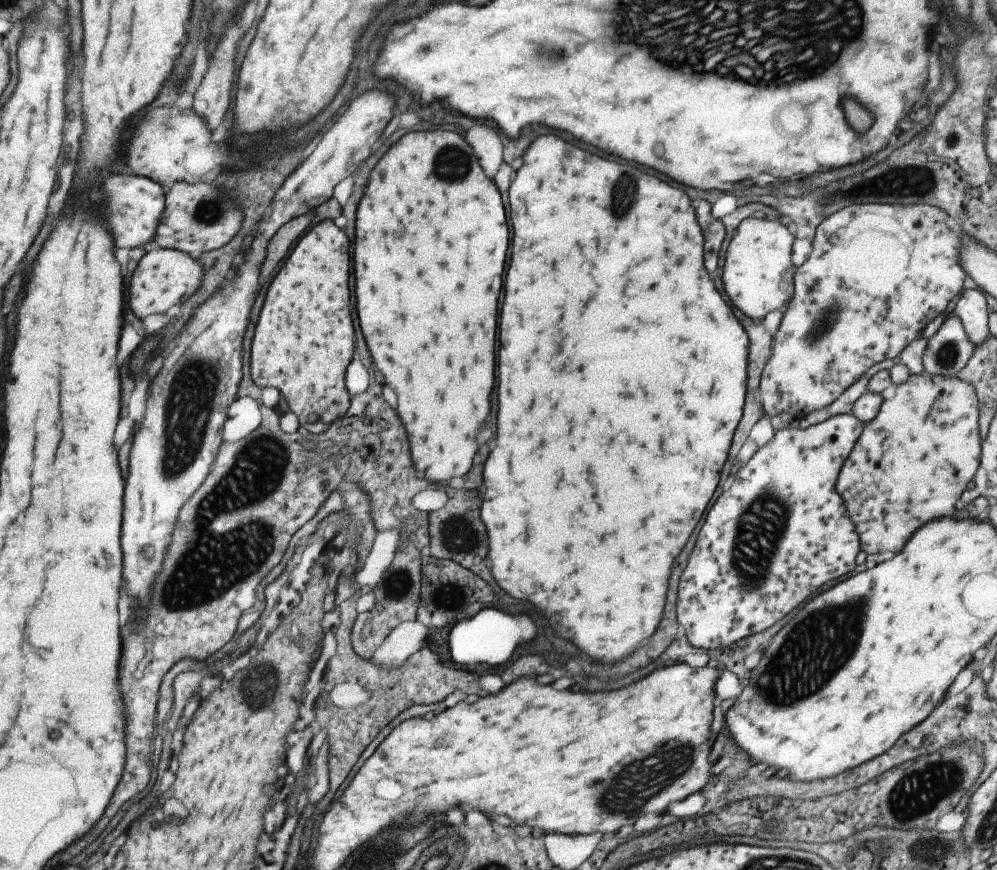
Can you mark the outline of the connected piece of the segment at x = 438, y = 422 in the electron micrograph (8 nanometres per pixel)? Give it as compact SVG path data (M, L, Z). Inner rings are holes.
M425 130L425 132L409 132L397 140L375 164L369 172L363 198L357 204L355 212L355 234L353 234L353 284L355 284L355 302L357 302L357 316L361 324L363 338L367 342L369 354L373 364L381 372L381 378L391 386L397 396L395 410L405 424L410 457L414 467L427 482L433 482L437 487L444 487L449 480L463 476L471 460L477 452L475 432L477 426L485 422L485 416L491 410L491 388L493 388L493 372L495 372L495 318L497 318L497 296L501 292L501 276L505 270L505 254L509 246L509 230L505 224L505 212L501 208L499 192L495 184L483 174L473 156L471 146L461 138L461 134L451 130Z

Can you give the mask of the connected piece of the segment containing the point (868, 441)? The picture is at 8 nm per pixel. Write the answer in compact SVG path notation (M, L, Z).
M921 371L919 374L909 375L905 382L897 385L891 399L883 399L877 414L863 425L851 452L847 455L838 472L834 484L835 492L841 497L849 518L856 528L861 550L866 554L875 554L876 552L898 553L911 533L919 528L919 525L925 524L925 520L933 520L939 516L951 516L955 501L970 488L971 480L980 461L981 441L978 431L978 400L974 388L969 383L958 379L956 376L930 375Z

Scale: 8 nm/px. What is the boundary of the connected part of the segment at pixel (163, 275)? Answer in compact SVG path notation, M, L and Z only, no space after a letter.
M153 248L141 256L137 268L129 280L129 308L137 318L151 314L163 314L169 306L179 304L183 298L191 296L201 280L200 264L189 255L164 248Z

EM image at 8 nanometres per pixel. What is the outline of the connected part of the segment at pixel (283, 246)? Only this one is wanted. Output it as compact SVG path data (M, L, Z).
M312 211L299 216L299 218L289 220L266 242L264 257L258 272L259 285L262 284L265 278L273 276L273 270L277 268L279 260L285 258L285 254L289 252L289 246L303 234L303 230L311 219Z

